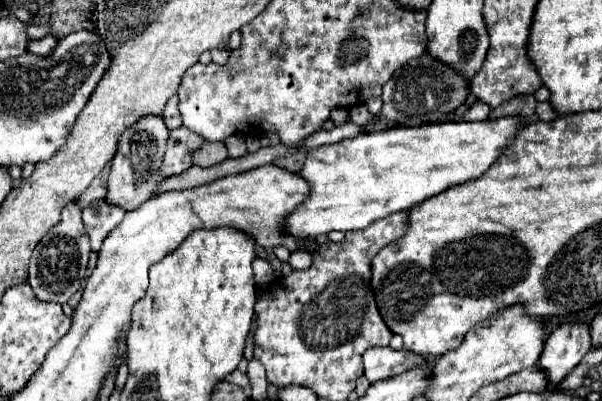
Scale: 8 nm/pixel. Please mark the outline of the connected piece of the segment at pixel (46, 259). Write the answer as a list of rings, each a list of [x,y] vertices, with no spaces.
[[[73,202],[63,210],[59,224],[55,224],[55,228],[51,228],[43,236],[43,240],[35,246],[35,250],[31,254],[27,282],[33,288],[35,296],[43,302],[57,302],[57,304],[69,302],[69,298],[81,288],[89,252],[91,252],[89,236],[85,234],[85,228],[81,222],[81,210]]]

